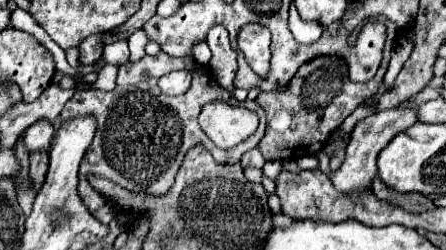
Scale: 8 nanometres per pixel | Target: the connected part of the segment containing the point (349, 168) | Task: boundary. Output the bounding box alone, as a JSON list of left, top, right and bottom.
[316,103,419,195]

